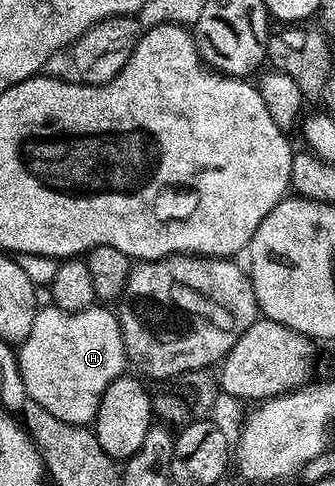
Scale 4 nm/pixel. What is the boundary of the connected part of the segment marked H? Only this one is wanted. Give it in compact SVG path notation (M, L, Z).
M54 306L40 308L29 334L18 345L19 377L25 390L61 422L90 425L101 394L105 394L109 382L124 375L123 367L128 367L118 315L107 308L110 307L92 306L80 312L66 312Z

